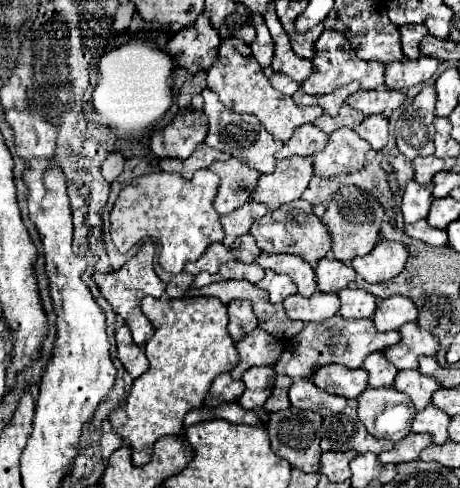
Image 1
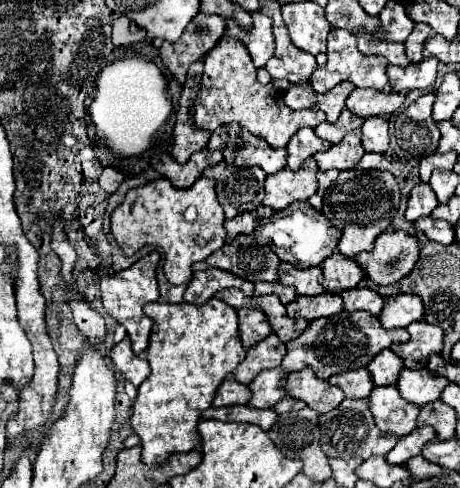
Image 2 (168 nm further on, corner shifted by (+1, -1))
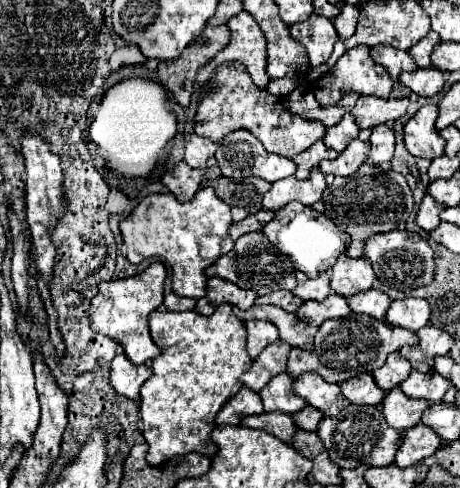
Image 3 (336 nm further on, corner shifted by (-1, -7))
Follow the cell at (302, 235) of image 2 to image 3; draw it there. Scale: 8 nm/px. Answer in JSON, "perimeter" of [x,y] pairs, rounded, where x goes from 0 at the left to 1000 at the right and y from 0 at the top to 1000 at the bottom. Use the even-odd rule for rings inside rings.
{"perimeter":[[[635,412],[600,432],[596,453],[587,453],[570,469],[570,477],[583,486],[587,498],[596,498],[596,506],[604,506],[604,514],[613,514],[639,539],[648,555],[665,559],[670,568],[687,568],[700,555],[713,555],[730,539],[739,518],[748,518],[761,502],[761,486],[739,473],[709,441],[687,436],[678,424],[665,424],[648,412]]]}

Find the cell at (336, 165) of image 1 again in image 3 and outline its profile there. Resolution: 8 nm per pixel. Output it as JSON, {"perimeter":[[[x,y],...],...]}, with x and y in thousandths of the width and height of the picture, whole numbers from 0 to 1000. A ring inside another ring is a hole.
{"perimeter":[[[770,285],[726,330],[717,330],[717,326],[700,330],[696,350],[704,359],[713,359],[713,355],[743,359],[743,363],[765,359],[800,326],[800,305],[804,305],[804,293]]]}

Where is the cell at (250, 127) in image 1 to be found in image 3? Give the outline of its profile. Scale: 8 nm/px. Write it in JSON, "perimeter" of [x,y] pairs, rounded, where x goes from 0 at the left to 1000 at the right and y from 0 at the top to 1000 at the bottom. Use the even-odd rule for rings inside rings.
{"perimeter":[[[522,264],[522,268],[509,268],[500,277],[491,277],[483,289],[478,289],[478,301],[465,318],[474,326],[474,338],[483,346],[483,359],[496,363],[496,367],[526,367],[526,363],[570,363],[578,367],[583,375],[596,375],[604,367],[622,367],[622,363],[635,363],[639,350],[643,350],[643,338],[635,326],[622,326],[622,322],[604,322],[587,309],[574,305],[574,297],[552,281],[543,277],[539,268]]]}

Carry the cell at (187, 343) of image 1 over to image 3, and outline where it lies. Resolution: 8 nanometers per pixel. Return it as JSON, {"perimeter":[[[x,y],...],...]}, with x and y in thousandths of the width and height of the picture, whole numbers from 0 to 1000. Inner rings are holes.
{"perimeter":[[[483,621],[457,650],[426,637],[330,637],[326,678],[352,723],[330,740],[330,773],[304,801],[309,891],[326,916],[317,945],[339,957],[383,932],[417,924],[461,936],[474,924],[457,900],[470,875],[470,846],[526,797],[517,777],[548,748],[535,719],[530,666],[504,641],[504,629]]]}

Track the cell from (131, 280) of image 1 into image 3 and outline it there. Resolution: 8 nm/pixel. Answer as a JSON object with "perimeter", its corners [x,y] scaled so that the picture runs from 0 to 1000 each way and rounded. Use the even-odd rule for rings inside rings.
{"perimeter":[[[335,535],[317,555],[291,568],[217,580],[213,605],[200,613],[200,633],[196,633],[200,674],[265,703],[278,736],[291,748],[309,748],[348,723],[348,715],[335,707],[326,691],[322,645],[352,625],[357,572],[361,572],[361,547],[348,535]]]}

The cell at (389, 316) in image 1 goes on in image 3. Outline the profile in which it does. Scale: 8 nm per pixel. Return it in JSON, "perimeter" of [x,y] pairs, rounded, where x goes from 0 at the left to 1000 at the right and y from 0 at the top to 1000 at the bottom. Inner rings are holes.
{"perimeter":[[[883,609],[883,613],[861,613],[852,617],[839,658],[857,670],[878,670],[891,678],[909,678],[930,662],[935,650],[935,625],[922,613],[904,609]]]}

